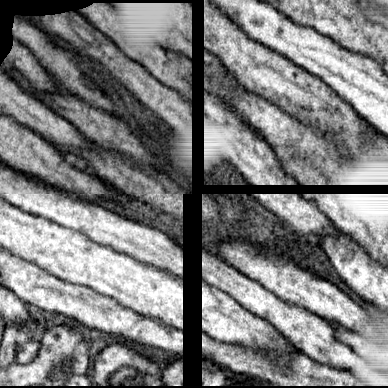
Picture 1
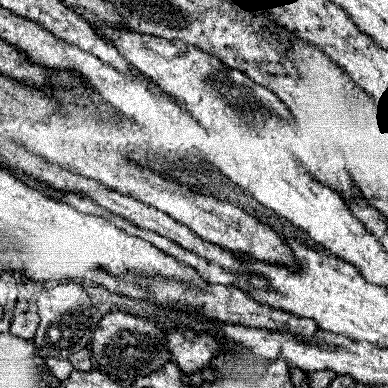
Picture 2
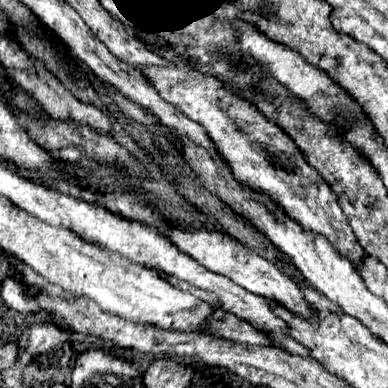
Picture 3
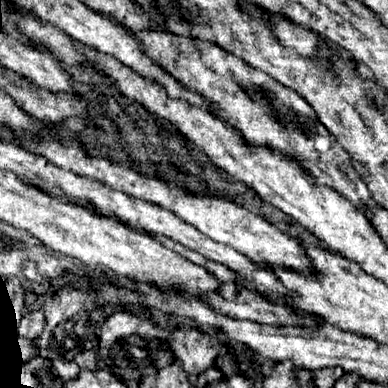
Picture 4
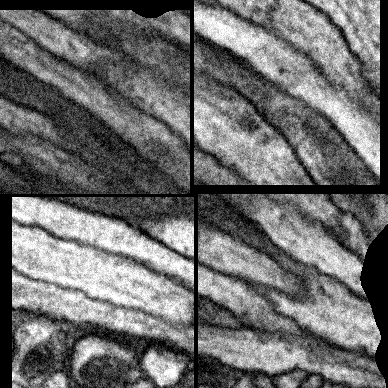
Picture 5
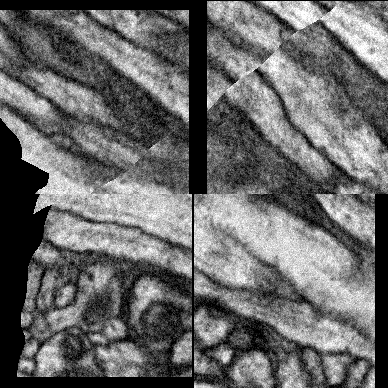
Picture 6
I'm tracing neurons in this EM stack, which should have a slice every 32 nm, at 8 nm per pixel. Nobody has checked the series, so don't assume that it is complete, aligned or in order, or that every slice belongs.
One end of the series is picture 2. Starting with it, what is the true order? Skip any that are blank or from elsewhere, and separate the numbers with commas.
2, 4, 3, 5, 6, 1

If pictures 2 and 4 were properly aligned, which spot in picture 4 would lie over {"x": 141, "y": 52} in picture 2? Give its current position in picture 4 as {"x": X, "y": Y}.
{"x": 161, "y": 51}

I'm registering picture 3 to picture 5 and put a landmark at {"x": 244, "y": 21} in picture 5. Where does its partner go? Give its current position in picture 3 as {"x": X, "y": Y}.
{"x": 311, "y": 63}

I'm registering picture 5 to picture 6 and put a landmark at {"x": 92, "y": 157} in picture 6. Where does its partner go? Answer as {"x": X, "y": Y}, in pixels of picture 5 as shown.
{"x": 43, "y": 178}

